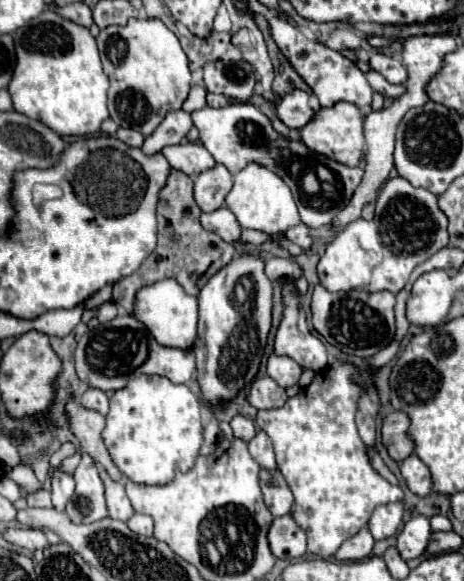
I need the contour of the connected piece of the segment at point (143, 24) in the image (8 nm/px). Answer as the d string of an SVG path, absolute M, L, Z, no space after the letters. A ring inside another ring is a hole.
M131 19L125 25L111 25L97 35L97 47L103 63L103 73L109 77L109 115L119 127L135 129L145 137L155 131L163 121L167 111L181 109L183 101L191 89L191 71L185 51L179 45L179 39L169 31L159 19Z

